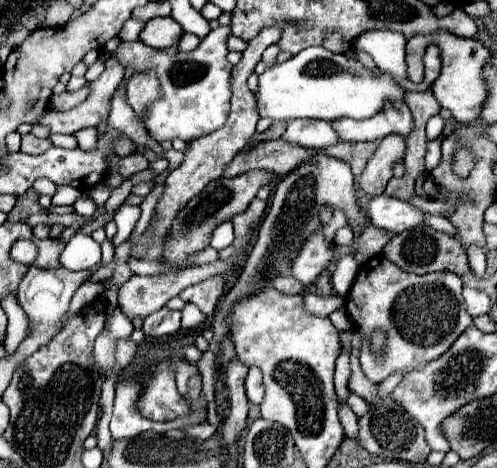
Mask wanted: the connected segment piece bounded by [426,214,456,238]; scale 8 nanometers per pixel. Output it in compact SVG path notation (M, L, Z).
M426 216L426 224L428 226L432 226L432 228L436 228L436 230L440 230L440 232L444 232L444 234L448 234L448 236L452 236L452 238L456 238L456 230L454 230L454 224L450 222L450 220L446 220L446 218L442 218L442 216Z

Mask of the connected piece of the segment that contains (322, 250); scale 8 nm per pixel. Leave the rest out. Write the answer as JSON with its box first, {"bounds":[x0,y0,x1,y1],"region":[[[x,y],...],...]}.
{"bounds":[292,232,332,284],"region":[[[316,232],[316,236],[312,236],[312,240],[308,240],[308,244],[304,244],[304,248],[300,250],[300,256],[294,260],[292,264],[292,276],[296,280],[300,280],[302,284],[312,284],[316,280],[316,276],[326,270],[326,266],[332,260],[332,246],[328,246],[324,242],[324,234]]]}

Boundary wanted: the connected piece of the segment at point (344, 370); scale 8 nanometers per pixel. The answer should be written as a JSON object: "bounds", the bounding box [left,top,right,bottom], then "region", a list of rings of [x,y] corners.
{"bounds":[334,352,350,400],"region":[[[342,352],[336,360],[334,371],[334,387],[338,398],[344,398],[344,400],[348,398],[348,394],[350,394],[346,388],[348,380],[350,380],[350,356],[346,352]]]}

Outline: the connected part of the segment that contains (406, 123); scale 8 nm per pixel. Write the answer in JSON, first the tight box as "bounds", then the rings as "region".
{"bounds":[334,104,414,142],"region":[[[388,104],[384,112],[368,120],[334,120],[336,132],[340,132],[342,140],[348,142],[368,142],[368,140],[382,140],[388,134],[408,136],[414,128],[412,112],[406,104]]]}

